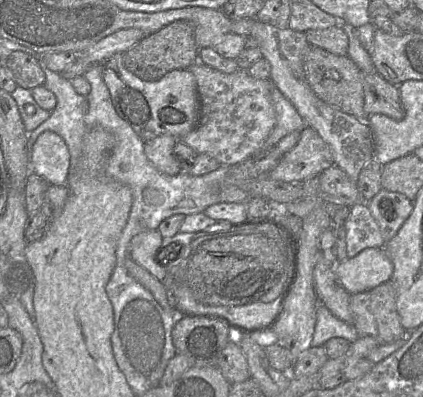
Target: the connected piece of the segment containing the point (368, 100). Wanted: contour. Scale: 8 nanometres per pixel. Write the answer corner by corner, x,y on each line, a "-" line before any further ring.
378,72
363,73
364,111
366,115
384,114
402,120
405,109
397,86
386,81

